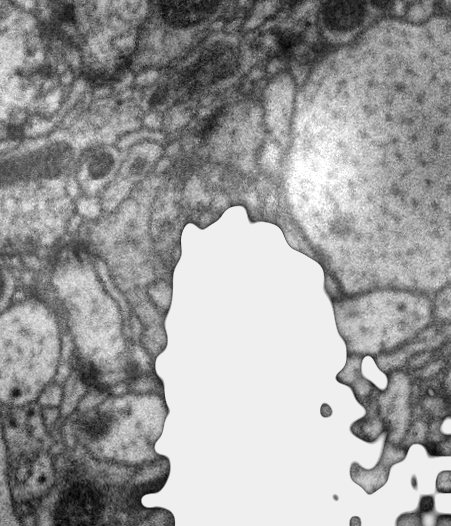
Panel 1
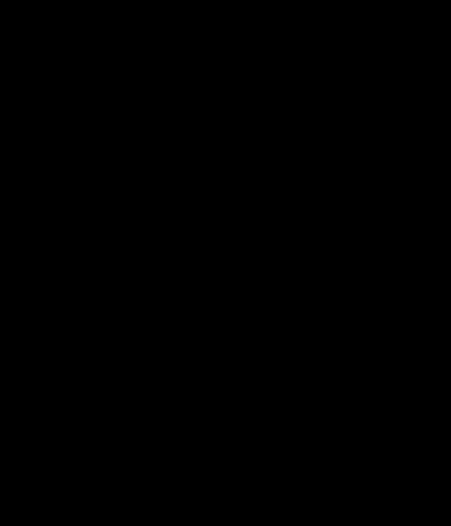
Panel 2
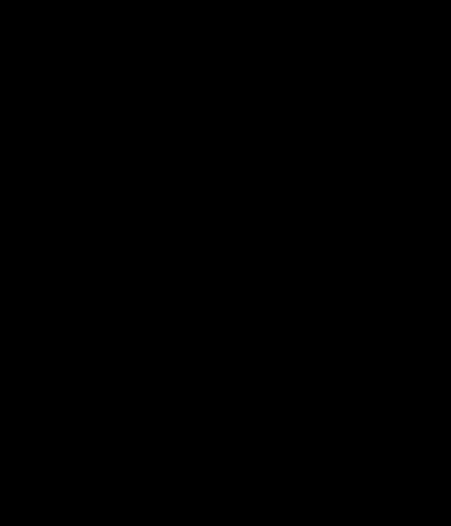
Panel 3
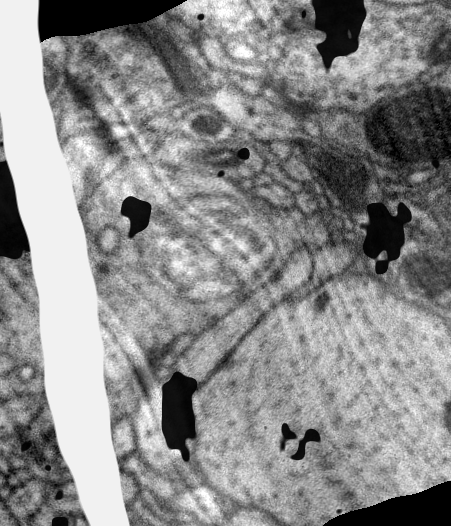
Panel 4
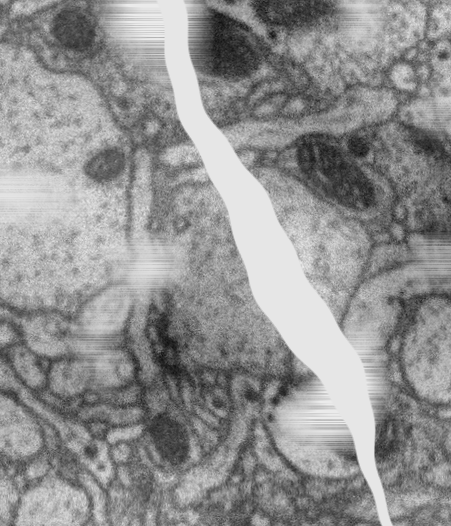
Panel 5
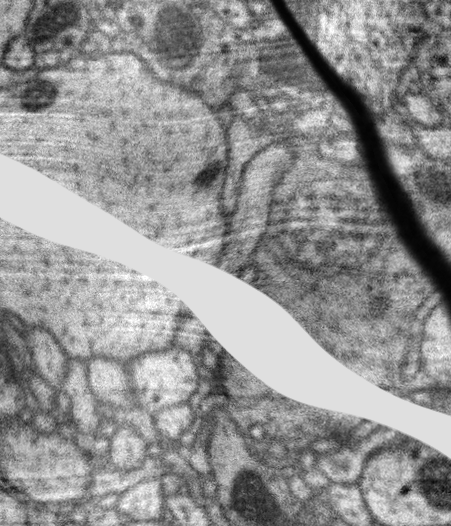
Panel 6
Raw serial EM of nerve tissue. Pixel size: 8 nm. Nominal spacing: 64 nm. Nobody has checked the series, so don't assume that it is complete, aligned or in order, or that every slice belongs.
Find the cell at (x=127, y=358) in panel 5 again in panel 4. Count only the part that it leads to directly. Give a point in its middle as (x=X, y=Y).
(x=121, y=441)

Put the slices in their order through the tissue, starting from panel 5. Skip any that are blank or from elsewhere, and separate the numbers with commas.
5, 6, 4, 1

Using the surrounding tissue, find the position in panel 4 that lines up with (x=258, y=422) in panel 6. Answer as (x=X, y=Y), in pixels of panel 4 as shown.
(x=37, y=364)

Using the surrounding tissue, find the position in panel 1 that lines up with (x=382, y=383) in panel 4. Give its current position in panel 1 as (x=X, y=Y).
(x=417, y=109)

